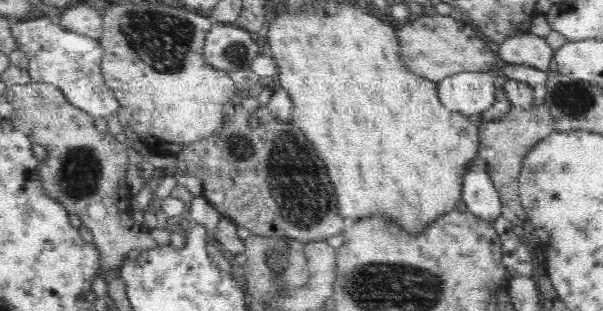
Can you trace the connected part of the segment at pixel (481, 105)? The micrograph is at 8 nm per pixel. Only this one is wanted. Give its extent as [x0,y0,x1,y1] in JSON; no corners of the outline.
[436,72,499,117]

